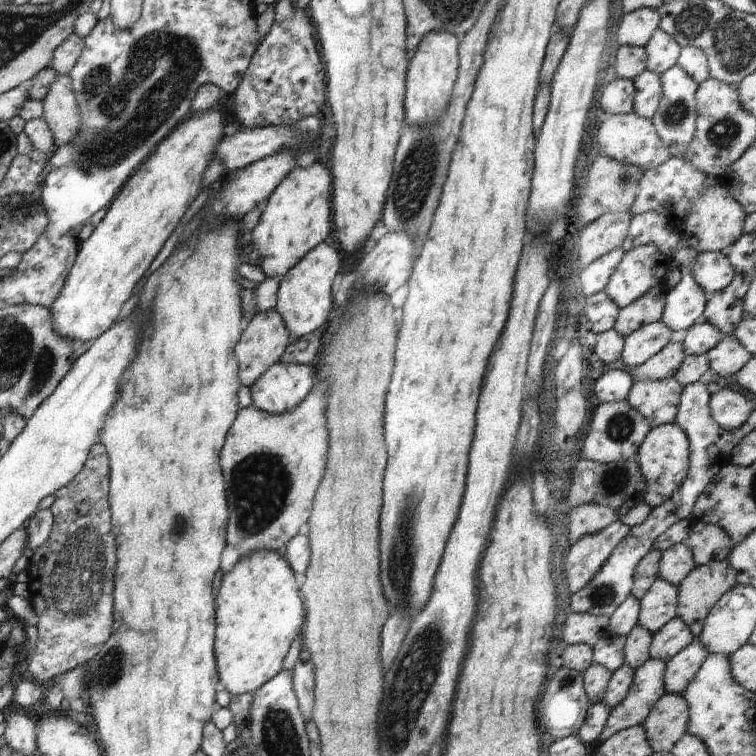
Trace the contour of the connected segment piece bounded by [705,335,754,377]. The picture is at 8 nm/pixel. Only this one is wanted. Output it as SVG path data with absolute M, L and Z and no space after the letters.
M732 335L725 338L706 355L709 366L720 376L728 377L740 373L754 357Z

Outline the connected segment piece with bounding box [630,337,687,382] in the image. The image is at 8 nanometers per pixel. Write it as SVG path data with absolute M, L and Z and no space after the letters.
M676 337L673 342L652 356L647 362L632 368L630 375L635 382L673 378L686 356L682 342Z

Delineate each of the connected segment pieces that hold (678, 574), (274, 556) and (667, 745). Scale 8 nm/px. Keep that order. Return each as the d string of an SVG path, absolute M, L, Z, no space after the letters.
M683 543L668 548L661 558L659 579L666 580L678 588L697 566L692 552Z
M254 550L242 556L222 580L216 600L214 656L225 693L256 692L282 671L294 638L302 632L305 608L295 572L285 557L272 550Z
M665 693L642 725L652 751L671 753L676 742L687 733L688 722L689 709L685 698Z

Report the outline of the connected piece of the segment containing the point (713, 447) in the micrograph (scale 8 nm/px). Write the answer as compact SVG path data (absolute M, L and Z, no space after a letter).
M699 381L683 388L681 402L678 406L675 423L680 426L689 441L689 468L684 481L676 491L675 497L679 506L677 511L679 520L691 520L695 501L714 479L714 476L724 466L731 463L732 450L736 446L733 432L724 431L718 424L714 423L710 415L709 403L711 396L706 384Z

